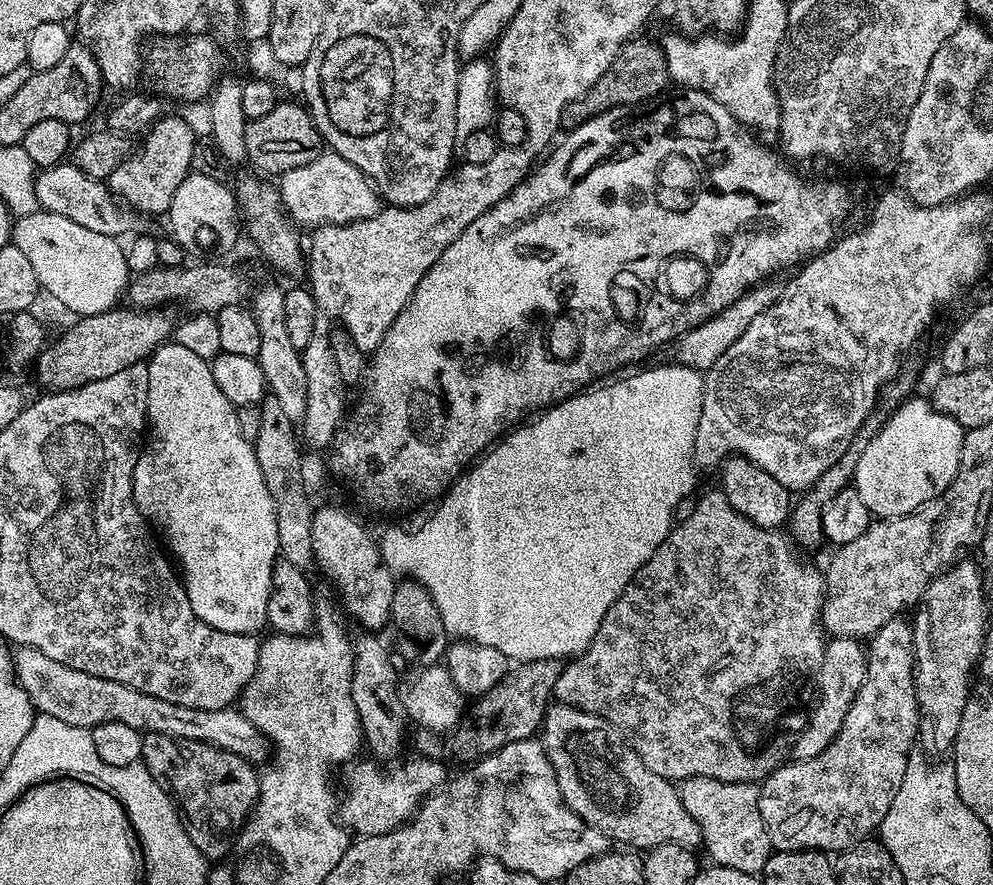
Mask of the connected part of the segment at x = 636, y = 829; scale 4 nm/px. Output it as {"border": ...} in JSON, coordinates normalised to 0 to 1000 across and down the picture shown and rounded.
{"border":[[[557,794],[548,807],[546,840],[562,879],[565,905],[572,910],[575,918],[611,945],[613,950],[620,953],[621,949],[624,953],[621,955],[636,960],[656,960],[668,954],[687,954],[690,958],[700,959],[706,953],[703,933],[699,924],[691,920],[682,887],[659,875],[659,870],[642,856],[636,842],[629,836],[627,826],[619,823],[613,814],[572,795]]]}

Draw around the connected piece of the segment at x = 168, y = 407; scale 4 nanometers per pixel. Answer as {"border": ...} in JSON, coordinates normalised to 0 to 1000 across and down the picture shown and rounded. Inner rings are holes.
{"border":[[[166,386],[157,394],[148,408],[149,414],[149,472],[147,476],[151,487],[147,493],[147,501],[137,516],[135,540],[133,541],[133,562],[139,576],[154,598],[161,597],[160,605],[165,605],[164,614],[173,618],[172,627],[177,627],[176,636],[183,647],[183,659],[187,671],[191,676],[191,685],[203,703],[216,707],[216,712],[224,712],[230,716],[258,716],[270,704],[270,681],[274,670],[274,645],[278,643],[278,635],[282,628],[282,614],[280,612],[280,585],[276,563],[272,554],[268,554],[268,545],[264,545],[264,531],[260,531],[260,518],[255,498],[244,490],[244,481],[240,477],[240,461],[220,441],[220,432],[216,432],[213,412],[210,408],[199,405],[187,391],[179,391],[176,386]]]}

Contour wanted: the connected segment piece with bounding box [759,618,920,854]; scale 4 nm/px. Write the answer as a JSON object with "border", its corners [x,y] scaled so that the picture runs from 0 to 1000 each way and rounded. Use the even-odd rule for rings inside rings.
{"border":[[[910,698],[892,703],[892,707],[877,720],[874,760],[856,802],[852,802],[852,816],[848,816],[848,825],[844,825],[840,838],[836,838],[824,856],[787,863],[764,887],[767,929],[780,962],[821,960],[845,965],[867,949],[875,948],[885,937],[892,924],[892,915],[896,915],[896,906],[900,906],[900,897],[904,897],[904,888],[908,888],[912,861],[924,836],[926,803],[918,769],[918,756],[921,754],[918,705]]]}

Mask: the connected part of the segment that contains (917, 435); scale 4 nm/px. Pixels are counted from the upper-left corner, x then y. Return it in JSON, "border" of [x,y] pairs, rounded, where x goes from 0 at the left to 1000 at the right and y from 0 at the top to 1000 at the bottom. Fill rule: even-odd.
{"border":[[[915,450],[895,470],[898,471],[895,475],[891,473],[879,492],[883,493],[874,503],[866,506],[860,539],[862,557],[864,563],[868,563],[868,567],[872,567],[872,576],[876,576],[879,584],[891,588],[922,579],[933,567],[949,559],[955,553],[957,545],[961,545],[965,536],[973,487],[961,471],[947,467],[934,451]]]}

